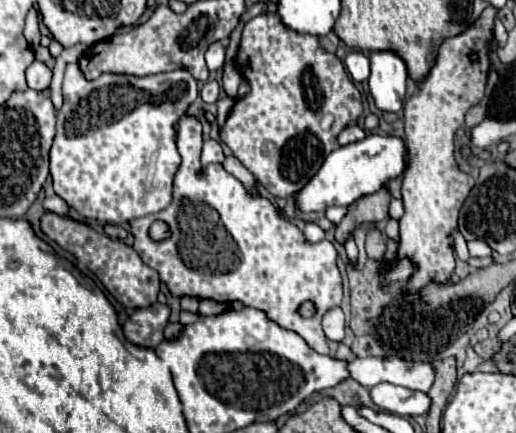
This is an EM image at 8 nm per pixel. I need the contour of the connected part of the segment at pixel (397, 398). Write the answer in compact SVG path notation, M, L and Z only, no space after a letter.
M378 384L372 388L372 400L380 410L398 414L398 416L418 416L428 414L430 396L426 392L414 392L394 384Z

